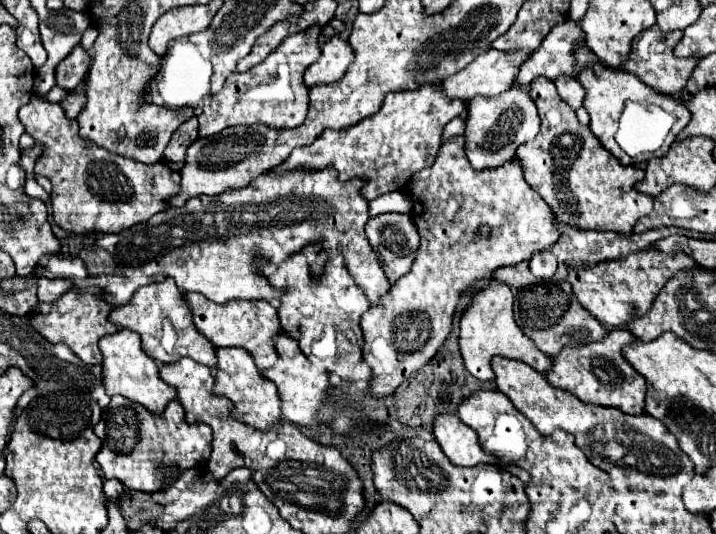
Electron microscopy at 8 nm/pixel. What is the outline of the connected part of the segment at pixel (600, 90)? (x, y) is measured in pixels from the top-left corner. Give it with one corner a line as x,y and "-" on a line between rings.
575,43
573,57
575,57
575,61
577,61
577,67
575,67
575,69
577,69
577,77
575,77
575,79
577,79
577,81
583,85
583,89
585,89
583,107
587,109
587,113
589,113
589,117
591,117
589,127
591,127
591,131
599,137
601,145
603,145
607,151
611,151
611,153
613,153
623,165
631,165
631,163
635,163
633,157
625,155
625,151
619,149
619,145
617,145
617,141
615,141
615,137
613,137
613,135
615,135
615,123
617,123
617,117
619,117
619,113
623,111
623,107
625,107
627,101
643,101
643,103
647,103
647,105
649,105
649,103
659,105
661,109
665,109
667,113
673,113
675,117
685,117
685,125
689,123
689,111
687,111
681,103
677,103
671,95
661,95
661,93
653,91
651,87
643,85
641,79
635,77
633,73
627,73
627,71
615,71
615,69
611,69
611,67
599,63
597,57
589,51
587,45

